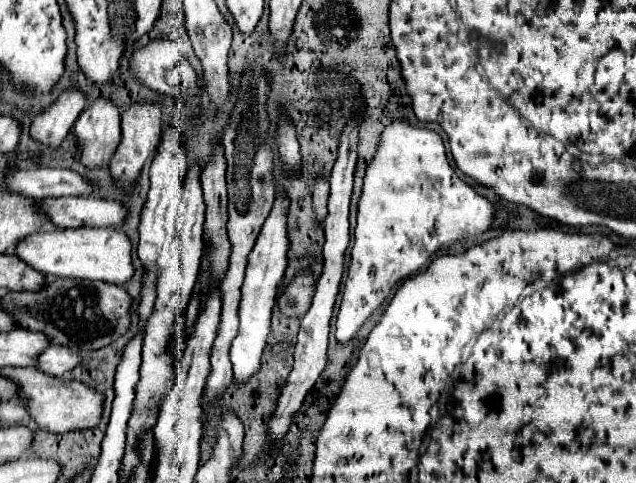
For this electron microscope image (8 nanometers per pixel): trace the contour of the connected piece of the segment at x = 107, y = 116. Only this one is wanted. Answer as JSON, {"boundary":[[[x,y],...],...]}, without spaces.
{"boundary":[[[103,96],[97,98],[79,114],[73,130],[81,142],[79,160],[91,168],[103,166],[121,138],[119,106]]]}

